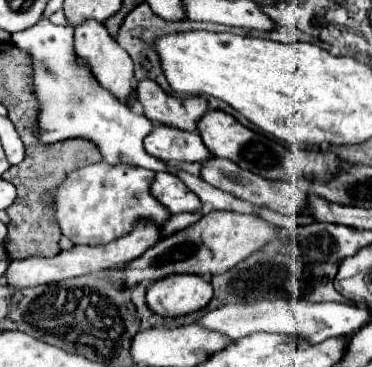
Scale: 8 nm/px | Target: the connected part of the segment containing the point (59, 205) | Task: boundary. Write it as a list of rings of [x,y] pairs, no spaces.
[[[105,161],[71,171],[53,191],[53,207],[57,211],[55,223],[61,235],[75,245],[103,245],[127,235],[139,219],[165,223],[171,213],[149,193],[149,181],[153,181],[153,177],[155,173],[149,169],[127,163],[109,165]]]

